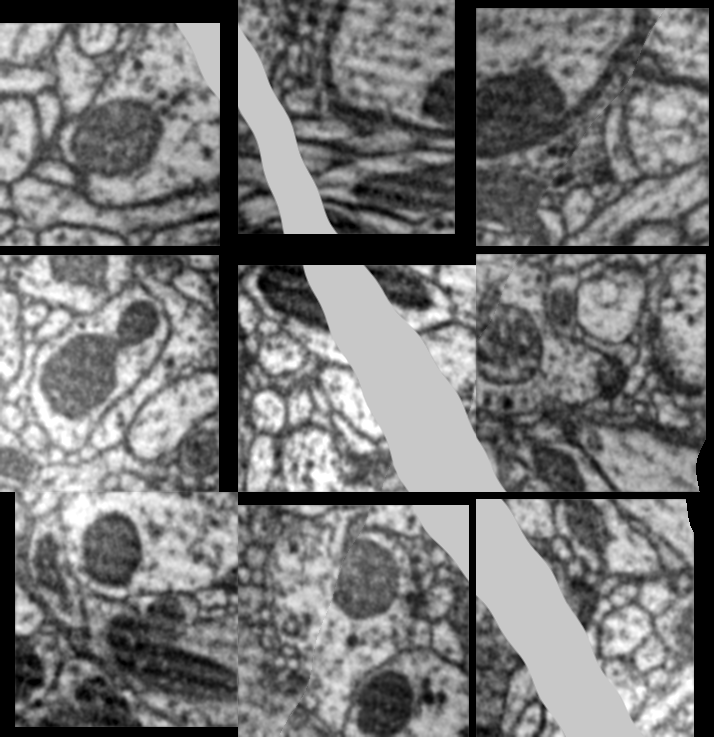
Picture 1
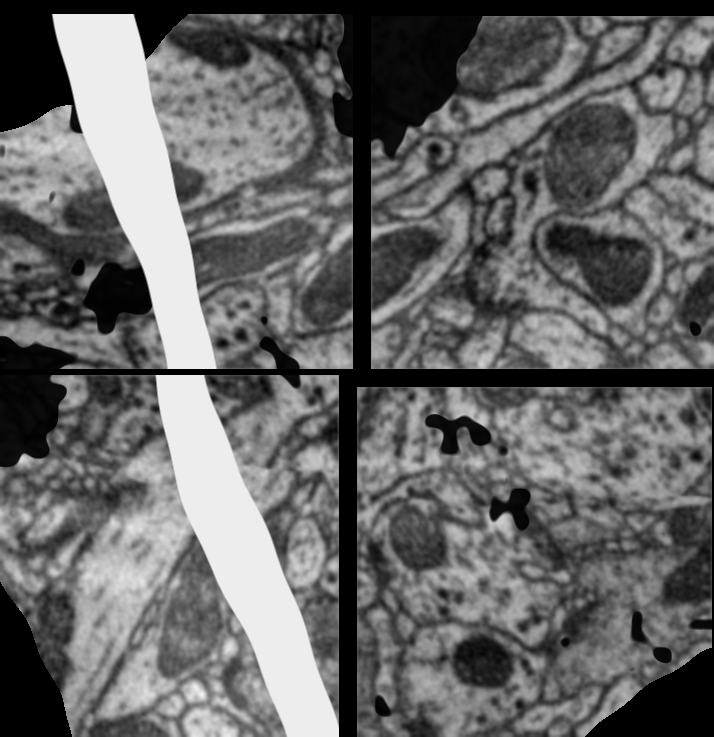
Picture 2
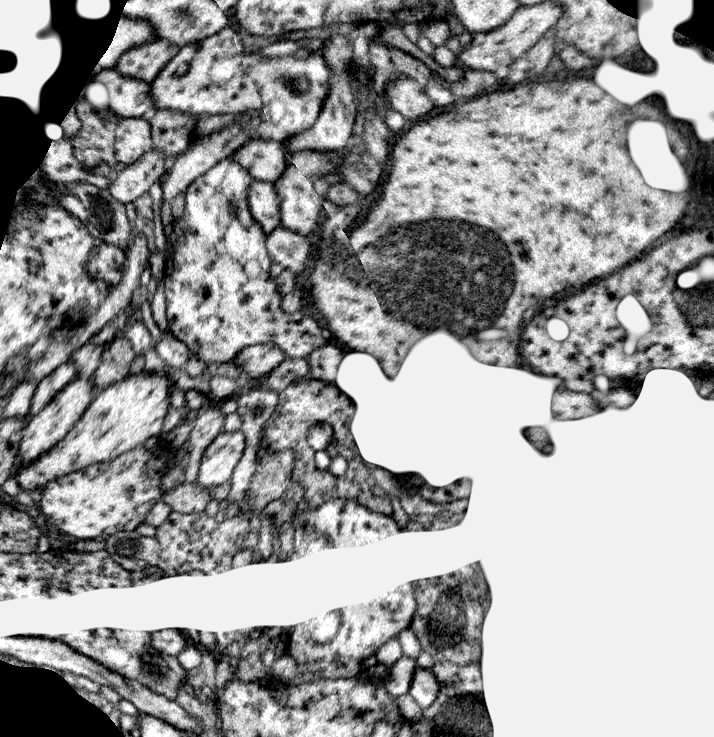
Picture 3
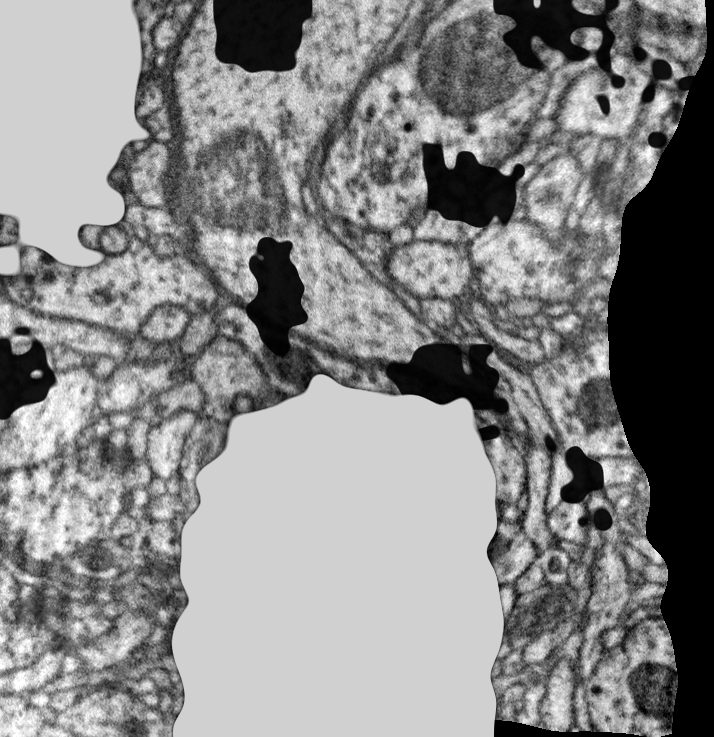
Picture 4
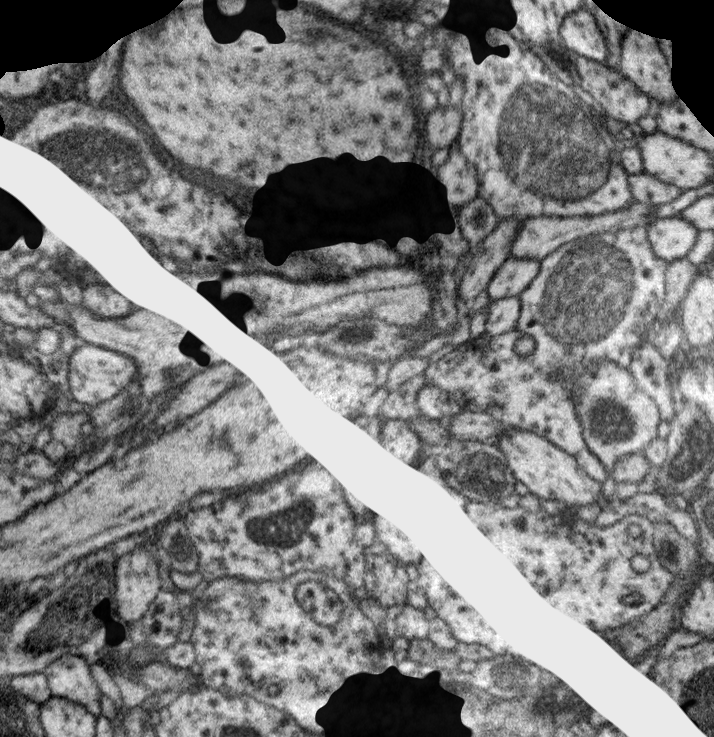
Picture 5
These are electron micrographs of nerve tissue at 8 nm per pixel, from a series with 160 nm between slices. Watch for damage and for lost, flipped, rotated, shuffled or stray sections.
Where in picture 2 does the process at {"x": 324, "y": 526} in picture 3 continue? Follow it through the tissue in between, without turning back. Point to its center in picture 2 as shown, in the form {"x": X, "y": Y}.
{"x": 433, "y": 564}

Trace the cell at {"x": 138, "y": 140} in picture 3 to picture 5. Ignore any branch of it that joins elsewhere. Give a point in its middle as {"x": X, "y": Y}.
{"x": 703, "y": 311}

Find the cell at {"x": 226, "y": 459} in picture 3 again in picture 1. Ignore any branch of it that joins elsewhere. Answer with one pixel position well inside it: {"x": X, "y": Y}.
{"x": 262, "y": 463}

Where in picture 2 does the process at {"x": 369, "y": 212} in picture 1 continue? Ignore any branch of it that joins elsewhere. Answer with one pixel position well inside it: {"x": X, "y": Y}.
{"x": 280, "y": 289}

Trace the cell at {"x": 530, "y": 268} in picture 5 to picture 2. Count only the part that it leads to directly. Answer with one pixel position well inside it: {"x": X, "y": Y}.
{"x": 487, "y": 186}

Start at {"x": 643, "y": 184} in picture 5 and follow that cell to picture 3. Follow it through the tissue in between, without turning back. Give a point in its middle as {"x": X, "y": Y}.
{"x": 144, "y": 63}

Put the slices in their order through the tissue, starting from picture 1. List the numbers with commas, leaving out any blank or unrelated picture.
1, 2, 5, 4, 3

